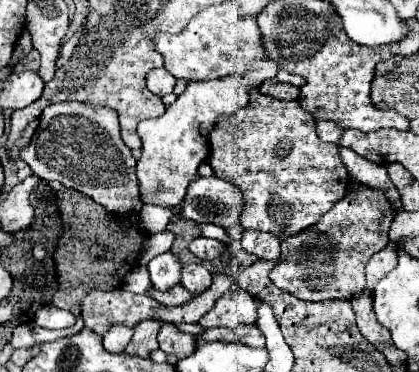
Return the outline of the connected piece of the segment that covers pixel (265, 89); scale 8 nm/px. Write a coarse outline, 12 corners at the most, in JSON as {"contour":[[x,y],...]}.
{"contour":[[276,78],[260,84],[262,94],[280,100],[296,100],[300,90]]}

